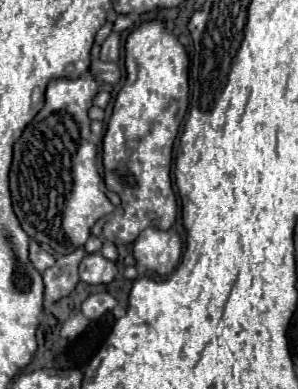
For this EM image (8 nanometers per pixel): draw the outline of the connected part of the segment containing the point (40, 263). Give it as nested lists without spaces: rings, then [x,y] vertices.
[[[30,243],[30,261],[32,261],[32,265],[42,273],[42,271],[46,271],[46,267],[52,267],[54,265],[54,257],[48,253],[48,251],[44,251],[38,243]]]

